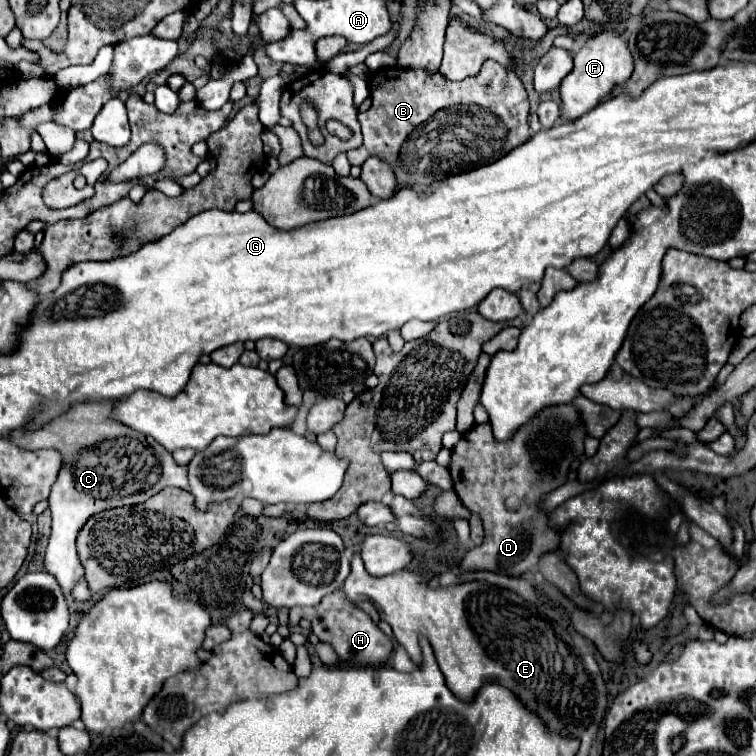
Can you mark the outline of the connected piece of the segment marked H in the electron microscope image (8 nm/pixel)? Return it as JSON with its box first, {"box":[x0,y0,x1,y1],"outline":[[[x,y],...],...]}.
{"box":[312,592,392,664],"outline":[[[332,592],[332,596],[324,596],[324,600],[316,606],[316,614],[312,618],[312,632],[322,640],[332,644],[336,654],[346,664],[384,664],[392,654],[392,640],[372,622],[372,618],[354,606],[344,592]]]}

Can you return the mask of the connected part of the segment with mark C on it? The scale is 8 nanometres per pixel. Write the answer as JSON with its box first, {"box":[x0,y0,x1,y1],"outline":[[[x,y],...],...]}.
{"box":[8,402,188,600],"outline":[[[76,402],[66,414],[46,422],[40,428],[16,428],[8,440],[24,450],[54,448],[62,456],[62,468],[50,492],[52,534],[46,550],[46,570],[58,580],[68,600],[74,584],[84,576],[76,554],[76,536],[80,528],[96,514],[118,506],[136,506],[158,494],[166,486],[188,490],[188,468],[174,462],[172,454],[156,440],[124,424],[110,422],[110,402]]]}

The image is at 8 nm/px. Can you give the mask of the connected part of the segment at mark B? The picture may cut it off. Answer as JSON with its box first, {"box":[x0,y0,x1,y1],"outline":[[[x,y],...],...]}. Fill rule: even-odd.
{"box":[346,60,530,186],"outline":[[[486,60],[480,74],[460,82],[452,82],[436,72],[426,70],[404,70],[404,68],[384,68],[370,76],[372,106],[368,112],[360,112],[358,120],[362,126],[364,142],[356,150],[348,150],[346,156],[350,164],[362,166],[368,156],[378,156],[386,160],[398,178],[400,186],[428,186],[436,180],[444,180],[452,174],[462,174],[472,168],[492,164],[506,156],[516,146],[530,138],[528,126],[528,96],[518,80],[518,76],[498,64],[496,60]]]}

